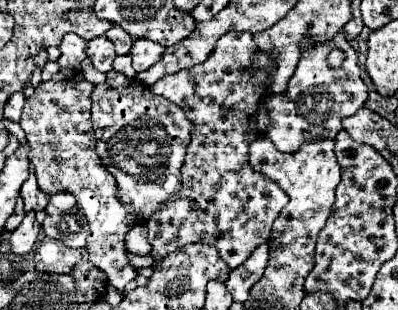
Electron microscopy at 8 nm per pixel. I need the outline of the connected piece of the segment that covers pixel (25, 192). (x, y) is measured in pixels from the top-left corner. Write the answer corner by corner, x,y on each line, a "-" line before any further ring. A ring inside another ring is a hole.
31,165
31,169
29,169
27,181
25,181
23,187
21,187
21,197
23,197
23,203
25,203
25,209
27,209
27,211
41,211
41,209
47,205
47,201
49,201
49,195
43,193
43,191
39,189
39,185
37,185
33,165

